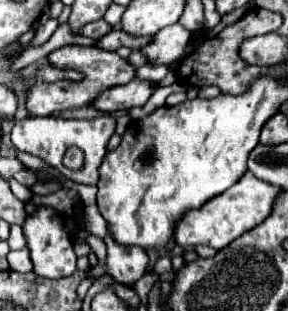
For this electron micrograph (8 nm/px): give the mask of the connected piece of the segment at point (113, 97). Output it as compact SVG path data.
M132 79L126 85L106 89L104 93L100 93L100 97L96 97L96 101L90 107L94 107L96 111L102 111L102 113L124 111L124 109L136 107L136 105L144 105L150 95L152 95L150 81Z

